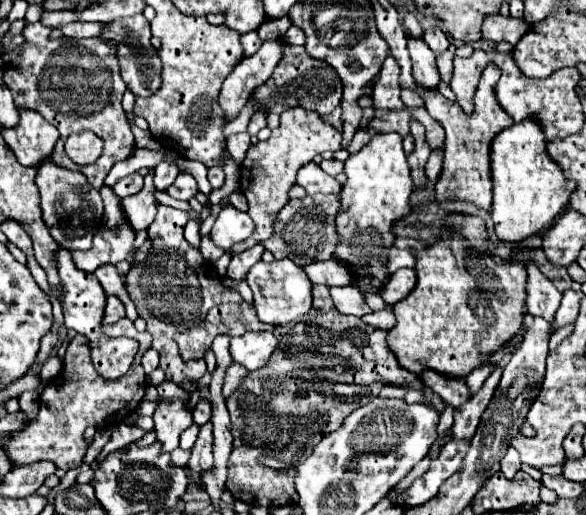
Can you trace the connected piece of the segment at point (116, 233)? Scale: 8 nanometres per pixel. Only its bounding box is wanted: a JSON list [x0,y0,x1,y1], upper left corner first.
[72,185,136,273]

